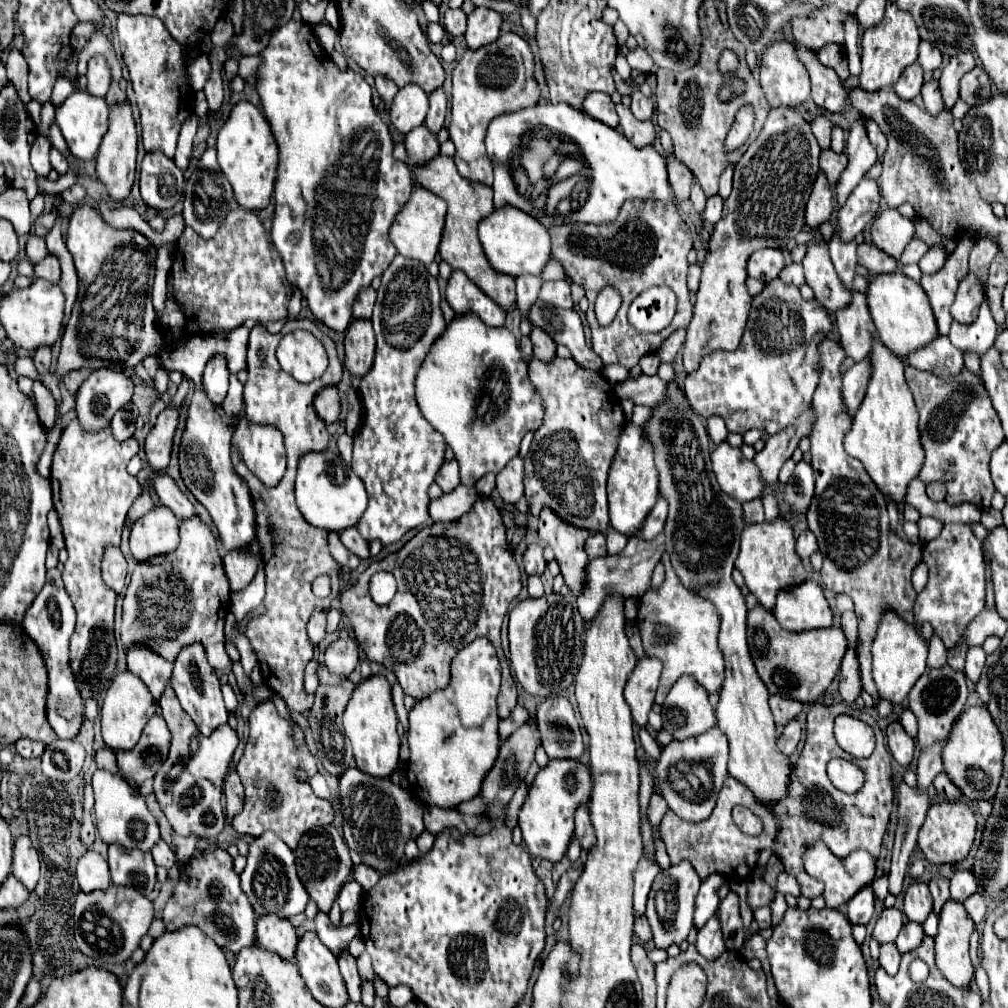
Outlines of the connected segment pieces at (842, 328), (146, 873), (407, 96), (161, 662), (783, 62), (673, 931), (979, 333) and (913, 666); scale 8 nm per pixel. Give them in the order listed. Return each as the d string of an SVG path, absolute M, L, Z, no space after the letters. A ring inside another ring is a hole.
M852 292L852 302L836 312L836 326L846 356L850 356L854 362L864 360L866 352L870 352L870 340L874 334L874 324L864 292Z
M120 844L108 846L110 876L116 886L132 886L142 894L150 894L156 884L156 864L150 852L130 850Z
M406 84L394 96L390 118L398 132L408 134L412 128L420 126L428 114L426 92L418 84Z
M132 644L128 648L128 670L140 676L142 682L152 692L152 696L158 700L158 696L164 692L170 680L172 662L164 660L158 652L148 648L146 644Z
M776 42L762 54L760 84L768 106L800 106L810 98L810 76L806 66L796 60L794 44Z
M682 860L676 866L670 866L656 878L648 894L648 906L646 906L646 918L650 922L656 948L668 948L670 944L680 944L686 940L694 922L694 904L696 904L698 888L700 888L700 876L694 872L690 862L686 860ZM660 908L664 908L662 916L658 914Z
M984 302L980 308L980 316L974 324L966 326L960 322L952 322L952 328L947 336L950 338L950 342L956 348L960 348L962 352L972 352L976 356L984 356L992 348L996 334L998 334L998 326L990 314L988 302Z
M886 610L882 614L882 620L872 642L872 676L878 686L878 694L890 700L892 704L902 702L908 696L914 682L922 676L926 668L926 656L928 644L896 612Z

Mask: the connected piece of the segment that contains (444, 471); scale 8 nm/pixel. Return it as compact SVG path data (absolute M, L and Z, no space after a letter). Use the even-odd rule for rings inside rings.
M448 460L446 464L440 466L440 470L436 474L436 484L442 488L442 492L450 492L460 484L458 462L456 460Z

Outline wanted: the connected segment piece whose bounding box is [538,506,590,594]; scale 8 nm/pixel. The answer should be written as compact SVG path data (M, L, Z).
M544 506L540 512L538 532L540 540L554 550L566 586L572 590L572 594L578 594L584 582L584 568L588 564L584 542L590 536L590 530L572 526L570 522L562 520L552 508Z

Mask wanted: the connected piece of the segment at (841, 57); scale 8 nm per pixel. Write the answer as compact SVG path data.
M826 44L824 48L820 48L818 52L814 52L814 58L828 68L834 68L836 74L842 78L842 82L848 78L848 58L842 46L838 44Z

